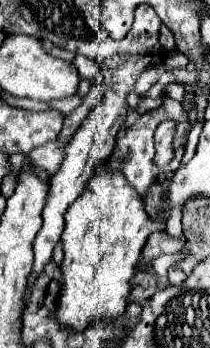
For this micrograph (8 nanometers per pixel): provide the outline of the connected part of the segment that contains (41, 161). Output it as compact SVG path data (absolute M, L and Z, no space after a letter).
M50 141L46 145L40 145L40 147L34 147L30 153L28 153L28 161L34 165L34 167L40 167L40 169L46 169L48 173L56 173L60 163L64 159L64 147L60 147L58 141Z

